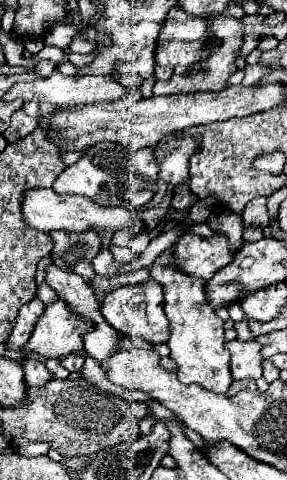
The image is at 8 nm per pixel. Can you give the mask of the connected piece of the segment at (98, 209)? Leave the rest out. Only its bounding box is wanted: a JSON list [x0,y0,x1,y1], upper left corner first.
[22,188,144,234]

